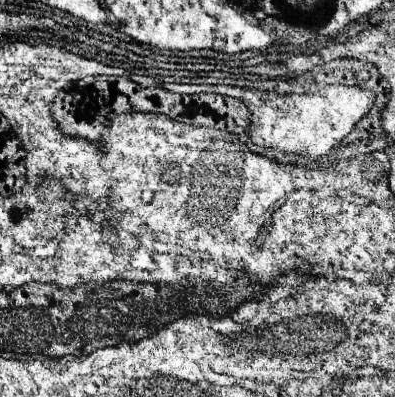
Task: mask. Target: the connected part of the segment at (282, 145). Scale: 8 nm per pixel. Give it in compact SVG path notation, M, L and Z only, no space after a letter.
M162 83L161 86L181 95L214 93L237 98L251 114L247 136L253 144L309 160L325 158L329 150L335 148L341 138L345 138L351 128L371 110L375 100L369 90L359 86L325 86L315 94L277 94L238 86L183 86L181 83Z

